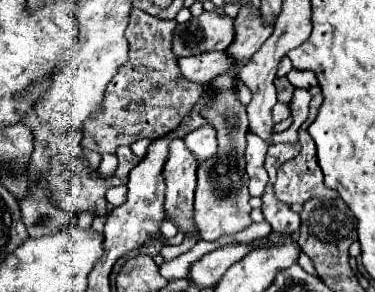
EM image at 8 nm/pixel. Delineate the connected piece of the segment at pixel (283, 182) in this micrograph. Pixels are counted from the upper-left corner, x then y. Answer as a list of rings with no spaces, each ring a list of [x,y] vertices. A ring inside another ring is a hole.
[[[314,95],[312,97],[312,103],[310,103],[310,117],[302,123],[300,131],[298,131],[298,139],[300,139],[300,145],[302,145],[302,151],[296,159],[292,161],[286,161],[280,169],[278,169],[278,179],[274,183],[274,189],[276,189],[276,197],[280,201],[286,201],[286,203],[306,203],[308,199],[312,197],[336,197],[336,191],[334,189],[328,189],[324,185],[324,179],[322,179],[322,169],[318,165],[318,159],[316,159],[316,145],[312,141],[312,137],[308,135],[308,125],[316,119],[318,115],[318,109],[322,105],[322,95]]]

